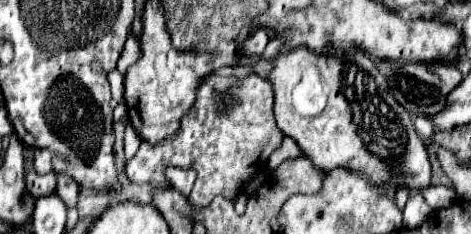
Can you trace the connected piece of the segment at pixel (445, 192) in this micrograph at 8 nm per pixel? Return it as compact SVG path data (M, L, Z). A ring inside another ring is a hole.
M427 187L421 191L427 205L435 211L439 211L441 207L447 207L449 203L455 201L455 191L451 187Z

